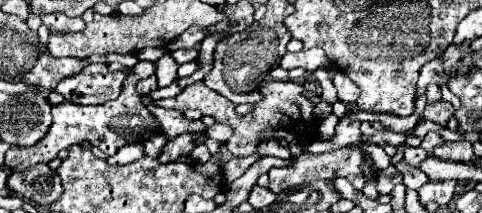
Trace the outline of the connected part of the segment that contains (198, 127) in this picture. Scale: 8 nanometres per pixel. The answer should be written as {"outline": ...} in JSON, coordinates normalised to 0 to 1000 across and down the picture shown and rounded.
{"outline":[[[299,455],[299,493],[315,521],[315,540],[328,559],[328,577],[340,606],[340,634],[349,634],[349,653],[361,653],[378,624],[402,624],[407,643],[407,681],[419,681],[427,662],[427,596],[423,577],[411,559],[390,559],[382,549],[378,521],[353,521],[353,512],[336,512],[336,502],[320,502],[320,474]]]}

